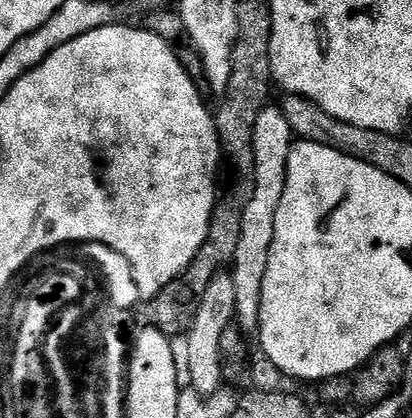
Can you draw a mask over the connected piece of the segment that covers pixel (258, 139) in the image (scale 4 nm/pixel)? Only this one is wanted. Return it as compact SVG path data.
M262 108L259 119L255 119L255 131L253 132L255 187L251 195L251 203L247 203L247 211L243 211L243 228L239 230L239 247L235 251L231 266L233 282L235 283L235 311L237 312L235 321L241 332L246 335L258 332L259 307L263 295L263 275L267 275L267 255L271 251L271 243L275 239L275 211L279 211L279 199L283 199L283 187L287 179L287 159L294 143L295 138L291 131L291 123L287 123L281 108Z

